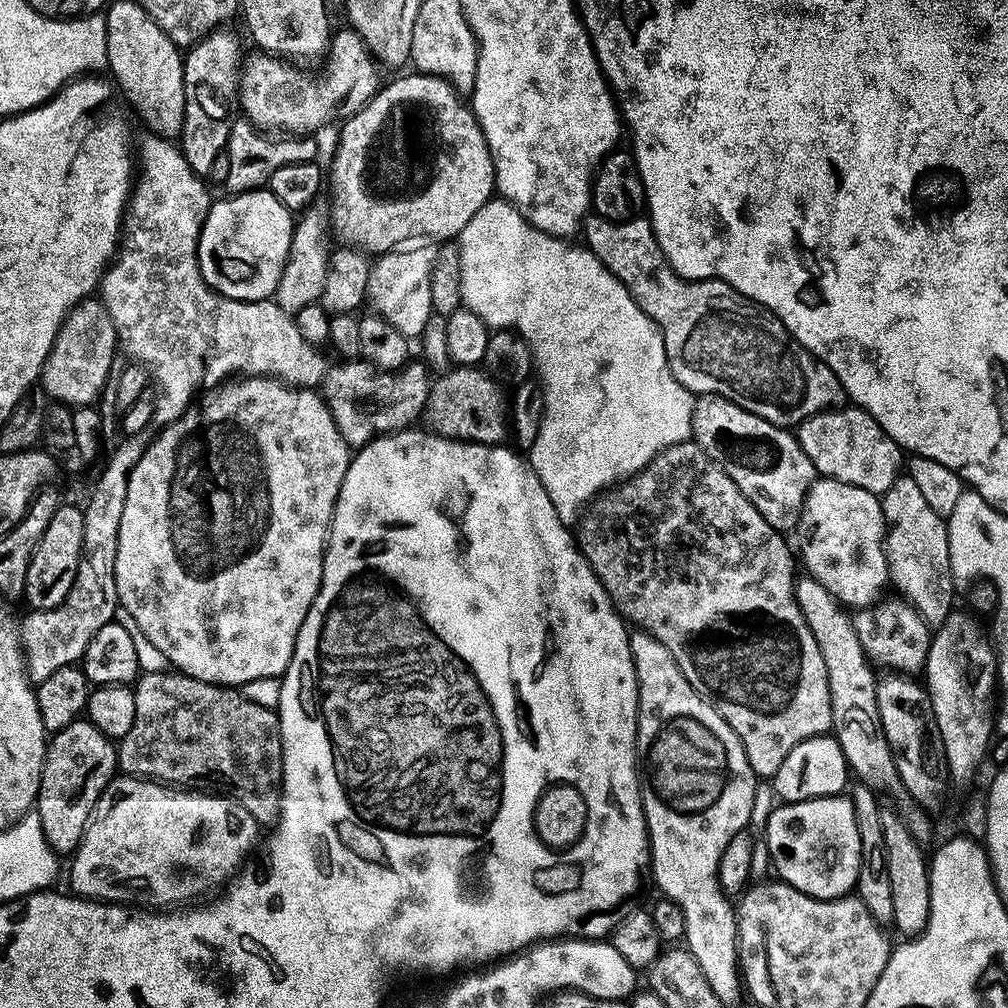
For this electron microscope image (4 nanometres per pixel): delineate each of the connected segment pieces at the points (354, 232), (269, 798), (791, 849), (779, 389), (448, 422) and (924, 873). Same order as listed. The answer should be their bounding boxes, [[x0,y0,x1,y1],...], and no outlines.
[[330,74,495,254],[118,670,284,825],[762,795,860,900],[586,214,845,426],[427,367,510,445],[880,808,929,938]]

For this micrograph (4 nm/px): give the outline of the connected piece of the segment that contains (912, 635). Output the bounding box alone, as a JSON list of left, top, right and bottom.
[852,598,933,674]

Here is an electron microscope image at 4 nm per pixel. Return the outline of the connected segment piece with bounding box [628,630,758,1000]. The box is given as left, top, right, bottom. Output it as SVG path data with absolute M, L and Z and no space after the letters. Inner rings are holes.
M633 631L629 635L628 641L634 658L634 670L636 671L636 681L638 682L636 767L640 778L640 794L644 797L644 817L647 822L648 843L650 845L650 873L652 872L653 878L656 879L656 884L661 890L660 894L679 907L683 918L682 938L685 947L698 962L699 969L702 970L702 974L708 981L712 992L721 1000L734 998L739 992L742 992L736 942L736 913L731 899L720 888L720 883L717 880L717 870L718 862L722 858L722 850L726 850L726 842L730 842L730 838L734 838L739 832L743 832L749 827L751 807L754 806L758 778L750 770L750 762L746 758L746 754L742 750L742 742L734 734L734 730L730 730L730 726L724 721L722 714L718 714L718 710L714 710L714 706L710 706L710 702L706 702L701 698L694 688L690 686L690 682L686 682L682 670L678 670L678 662L674 662L674 658L670 654L670 650L666 650L666 646L662 646L662 642L654 639L649 632Z

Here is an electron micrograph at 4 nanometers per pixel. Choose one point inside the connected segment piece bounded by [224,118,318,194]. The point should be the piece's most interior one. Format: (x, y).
(253, 155)

